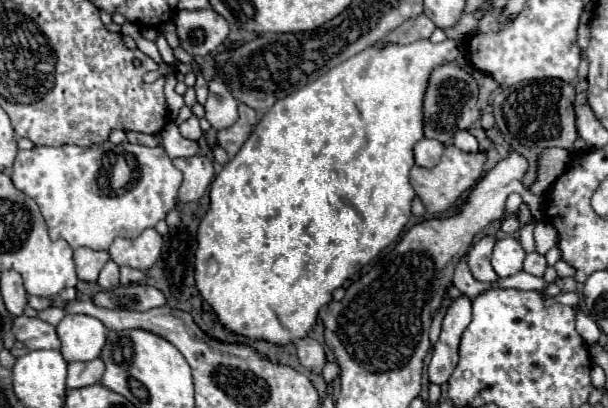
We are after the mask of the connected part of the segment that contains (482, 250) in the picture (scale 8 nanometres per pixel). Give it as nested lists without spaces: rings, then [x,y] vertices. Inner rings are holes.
[[[486,235],[470,247],[470,251],[466,255],[466,261],[468,261],[468,267],[474,275],[474,279],[478,279],[478,281],[498,279],[498,275],[494,275],[494,269],[490,267],[490,255],[494,251],[494,245],[496,245],[496,237]]]

